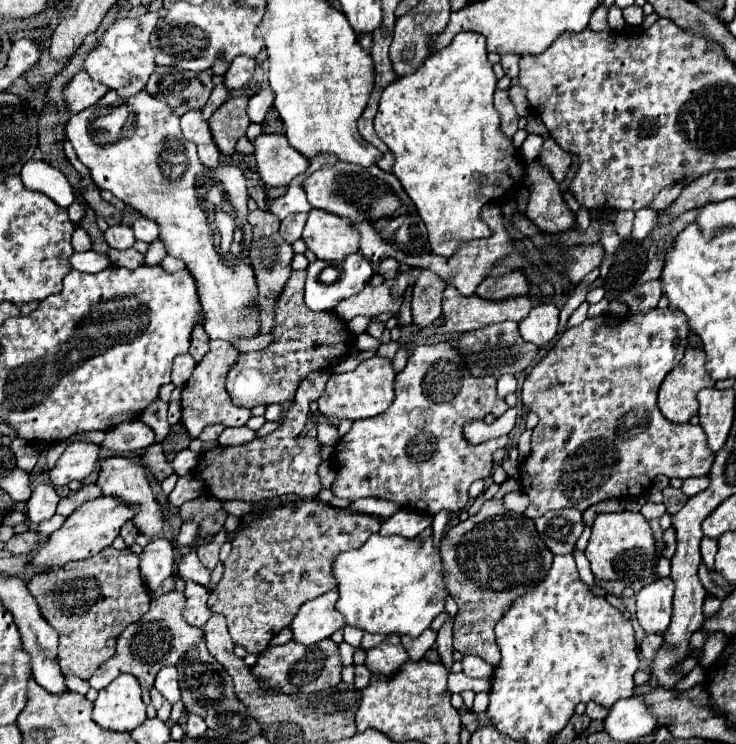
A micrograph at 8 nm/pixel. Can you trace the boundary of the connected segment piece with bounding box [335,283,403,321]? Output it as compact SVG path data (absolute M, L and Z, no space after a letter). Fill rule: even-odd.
M381 283L377 287L367 285L361 293L353 295L351 299L343 299L337 307L335 313L339 319L343 321L351 321L357 315L365 315L365 317L375 317L381 313L399 313L403 299L393 299L391 297L391 289Z

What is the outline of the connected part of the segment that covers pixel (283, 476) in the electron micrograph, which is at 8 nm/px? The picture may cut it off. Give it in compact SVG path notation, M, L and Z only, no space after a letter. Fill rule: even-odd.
M323 369L311 373L307 381L301 381L295 401L283 413L283 423L265 437L255 437L253 441L239 447L215 447L201 455L201 463L197 467L197 475L207 483L207 493L225 501L239 499L257 503L261 499L277 499L283 495L297 497L315 497L323 487L319 481L319 465L321 465L321 443L315 439L307 439L307 447L299 439L301 429L307 423L309 403L319 399L325 391L325 383L331 371Z

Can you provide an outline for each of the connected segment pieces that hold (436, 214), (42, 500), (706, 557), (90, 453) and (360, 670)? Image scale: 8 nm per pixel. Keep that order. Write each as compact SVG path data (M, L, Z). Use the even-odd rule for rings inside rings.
M459 33L449 47L431 53L417 73L393 81L381 95L375 131L395 155L393 173L425 221L431 249L445 257L451 257L465 241L489 237L491 229L481 221L483 205L509 199L525 179L525 163L519 149L513 147L513 139L505 137L499 127L501 117L493 107L495 83L497 77L487 61L485 37L479 33Z
M37 485L31 493L31 499L27 501L27 517L31 523L39 525L45 519L51 519L55 515L59 503L59 495L51 485Z
M703 537L701 539L701 555L703 555L703 561L705 565L709 567L709 571L715 570L713 565L713 559L717 553L717 539L711 539L711 537Z
M73 441L71 445L67 445L63 455L57 459L57 465L49 471L51 485L63 487L73 479L83 481L95 469L97 455L99 455L97 445Z
M355 665L355 687L365 689L369 685L369 679L371 679L369 669L365 665Z

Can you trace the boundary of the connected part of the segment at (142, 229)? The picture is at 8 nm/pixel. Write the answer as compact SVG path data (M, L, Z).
M139 217L135 223L133 223L133 233L135 233L135 239L137 241L155 241L157 239L157 233L159 233L159 227L155 227L155 221L149 221L145 217Z

